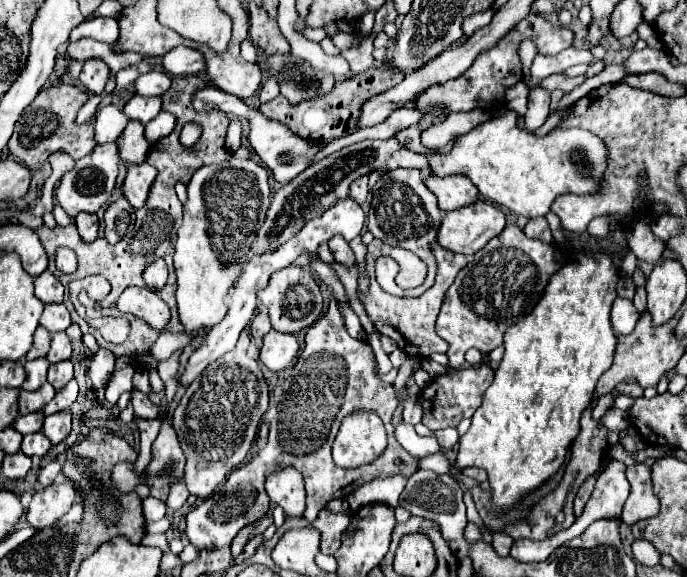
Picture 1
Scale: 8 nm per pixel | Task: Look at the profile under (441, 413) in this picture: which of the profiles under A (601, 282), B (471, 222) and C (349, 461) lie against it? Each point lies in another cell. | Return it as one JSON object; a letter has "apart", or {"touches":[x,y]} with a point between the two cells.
{"A":{"touches":[483,395]},"B":"apart","C":"apart"}

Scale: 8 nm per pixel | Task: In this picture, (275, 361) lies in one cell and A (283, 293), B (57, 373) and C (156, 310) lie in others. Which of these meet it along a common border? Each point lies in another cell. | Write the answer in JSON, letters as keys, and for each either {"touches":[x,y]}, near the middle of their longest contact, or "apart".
{"A":{"touches":[283,331]},"B":"apart","C":"apart"}

